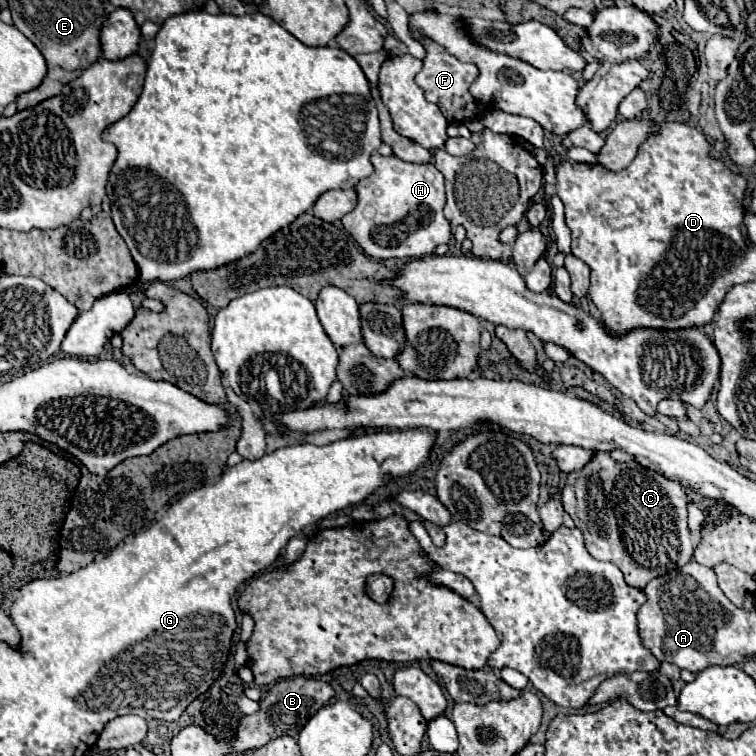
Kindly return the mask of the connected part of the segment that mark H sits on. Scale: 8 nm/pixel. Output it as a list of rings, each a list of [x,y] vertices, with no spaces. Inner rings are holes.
[[[378,152],[370,156],[370,162],[374,166],[374,172],[356,184],[358,204],[350,214],[342,218],[346,232],[354,236],[354,240],[364,248],[364,252],[378,260],[420,258],[426,254],[434,254],[434,250],[440,244],[448,244],[452,238],[452,232],[450,232],[450,222],[444,218],[444,212],[442,212],[446,204],[442,172],[432,162],[412,164],[396,156],[380,156]]]

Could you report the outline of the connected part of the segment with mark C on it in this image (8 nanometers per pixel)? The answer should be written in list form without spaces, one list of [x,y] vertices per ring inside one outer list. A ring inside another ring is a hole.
[[[594,452],[584,468],[568,472],[566,486],[562,490],[562,506],[582,532],[590,556],[616,564],[622,570],[626,584],[634,588],[644,588],[650,580],[654,580],[654,576],[664,576],[666,572],[682,568],[692,560],[694,542],[686,524],[684,488],[678,482],[640,466],[636,460],[616,462],[610,452]]]

